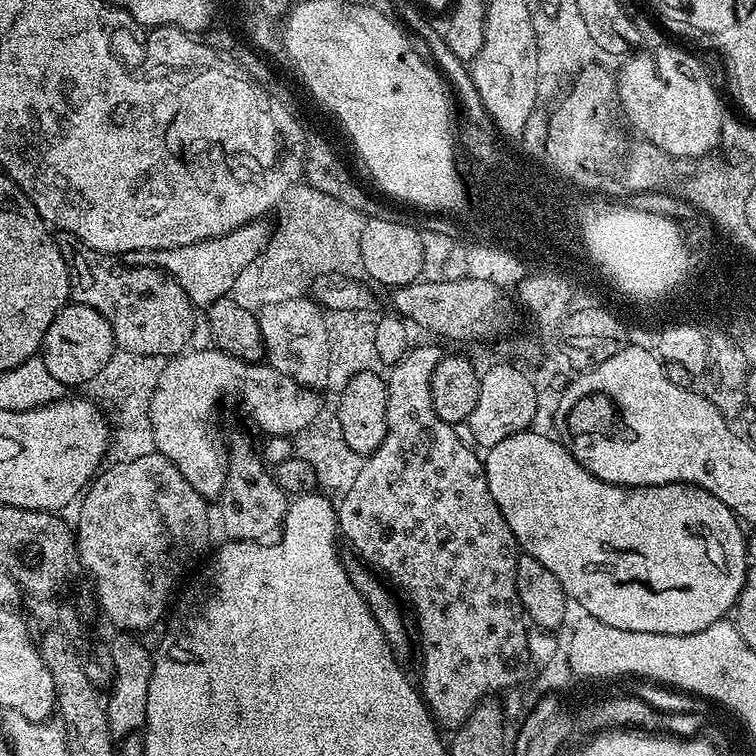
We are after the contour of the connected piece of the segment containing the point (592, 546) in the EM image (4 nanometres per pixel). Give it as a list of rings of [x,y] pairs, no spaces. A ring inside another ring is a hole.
[[[531,430],[516,432],[513,436],[502,438],[502,442],[487,449],[483,461],[490,494],[502,510],[517,545],[527,555],[538,558],[538,562],[542,562],[542,566],[546,566],[546,570],[550,570],[550,574],[554,574],[554,578],[562,582],[562,590],[569,601],[575,607],[577,604],[587,615],[598,618],[598,622],[606,622],[606,626],[614,626],[617,630],[634,630],[638,634],[694,634],[698,630],[706,630],[706,626],[714,622],[725,619],[735,609],[736,600],[740,597],[740,591],[746,582],[746,574],[750,567],[746,532],[743,532],[745,529],[738,517],[705,488],[698,488],[694,484],[678,483],[655,484],[640,488],[607,484],[594,474],[587,472],[559,439]]]

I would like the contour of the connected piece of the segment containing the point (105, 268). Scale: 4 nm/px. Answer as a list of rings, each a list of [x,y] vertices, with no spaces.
[[[57,231],[55,238],[66,262],[71,299],[98,310],[110,322],[117,349],[142,355],[178,356],[191,345],[188,343],[196,332],[198,308],[169,272],[135,268],[115,255],[86,246],[69,232]]]

